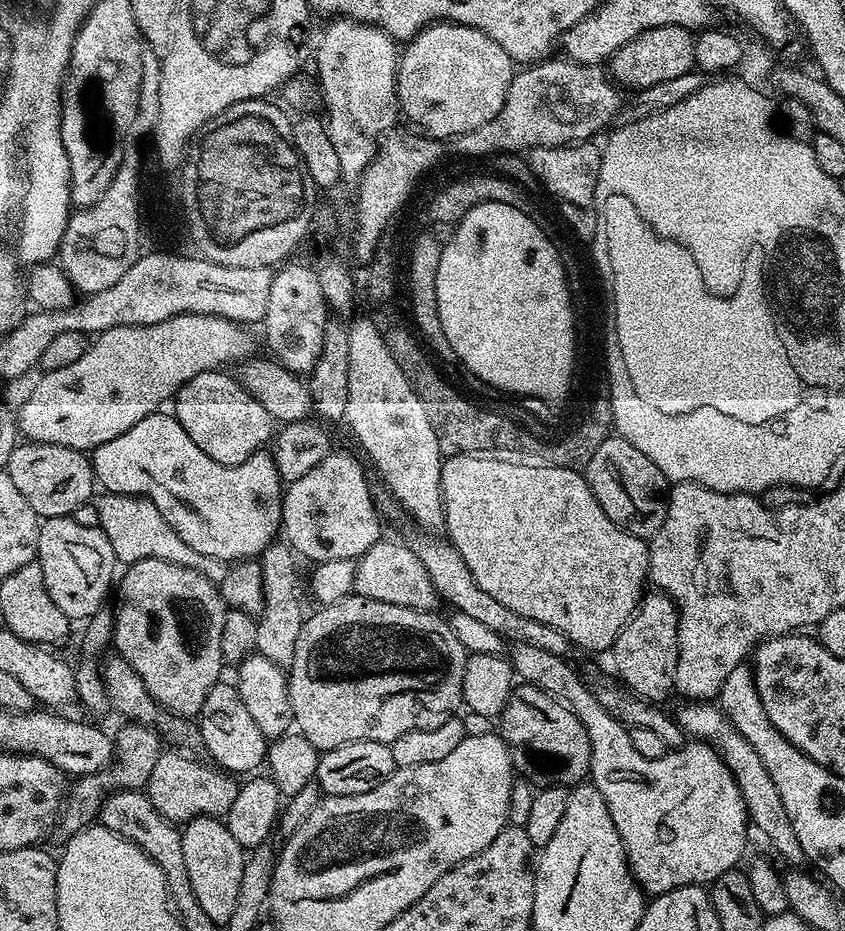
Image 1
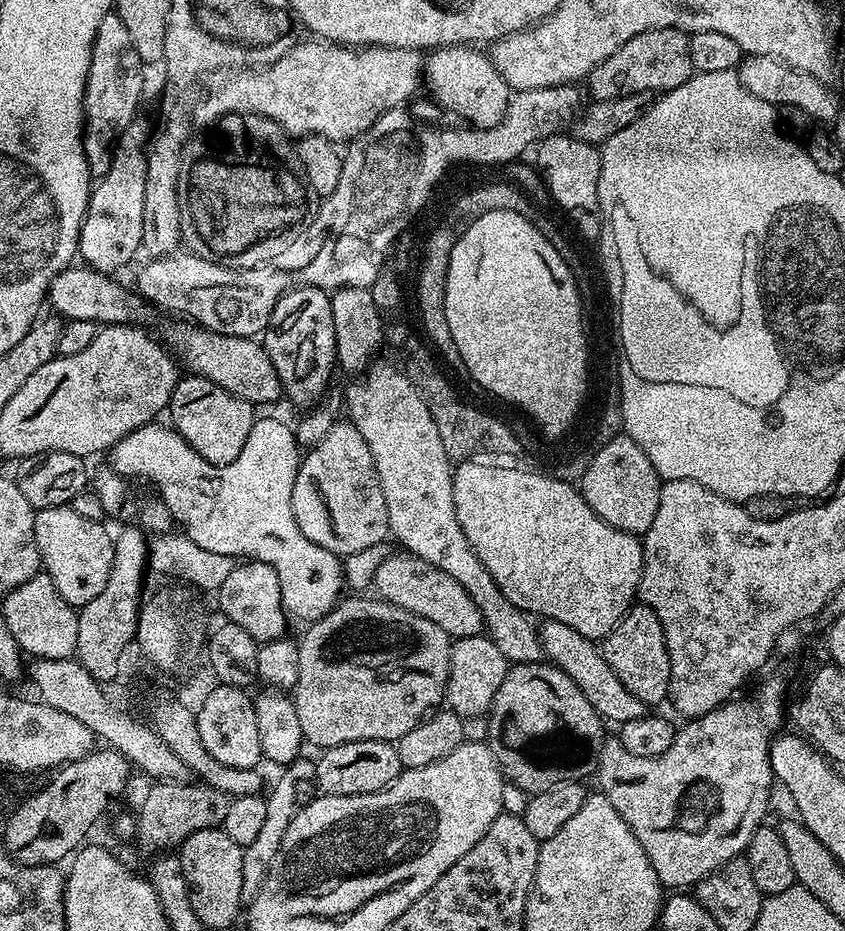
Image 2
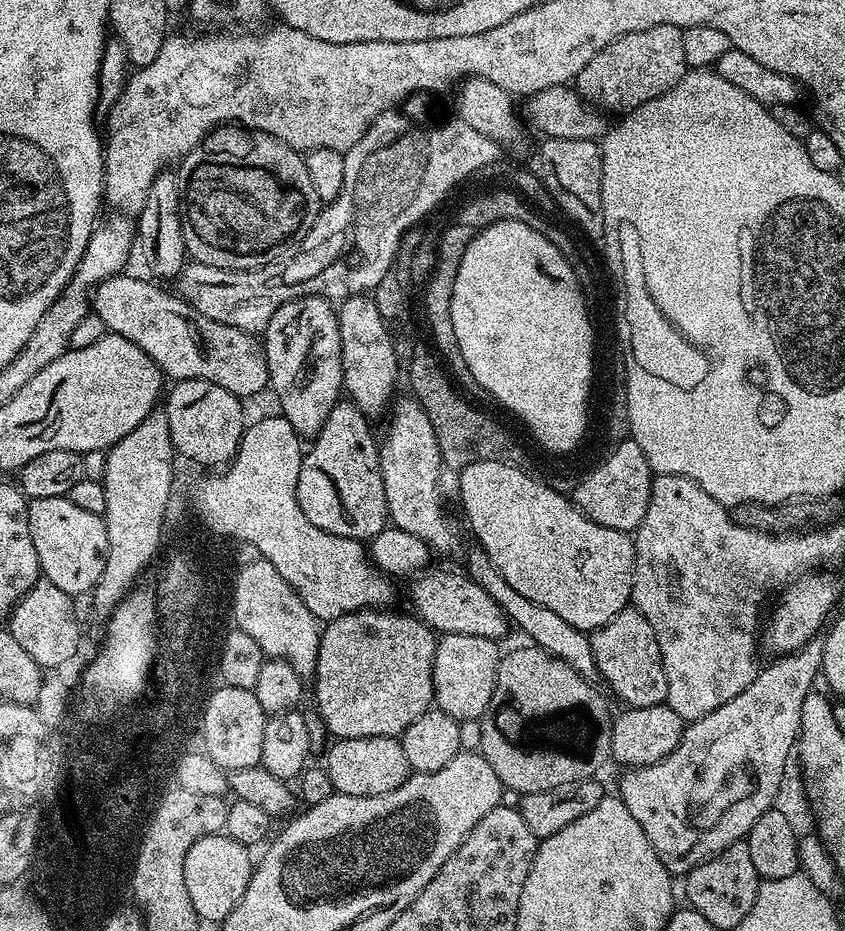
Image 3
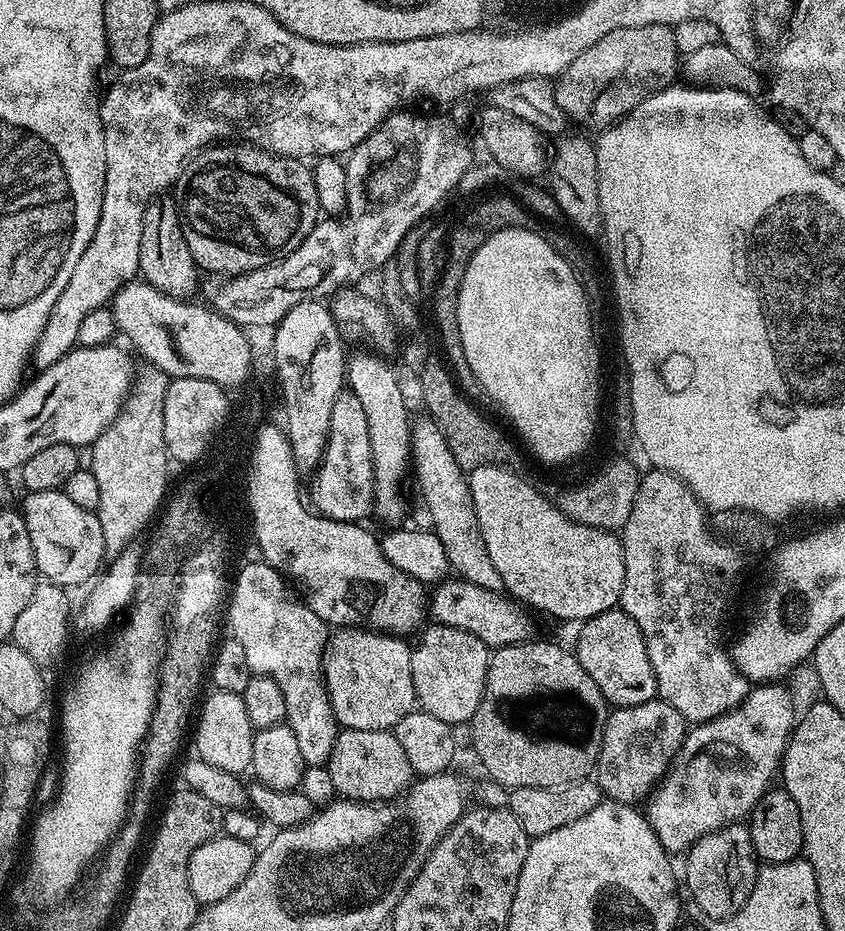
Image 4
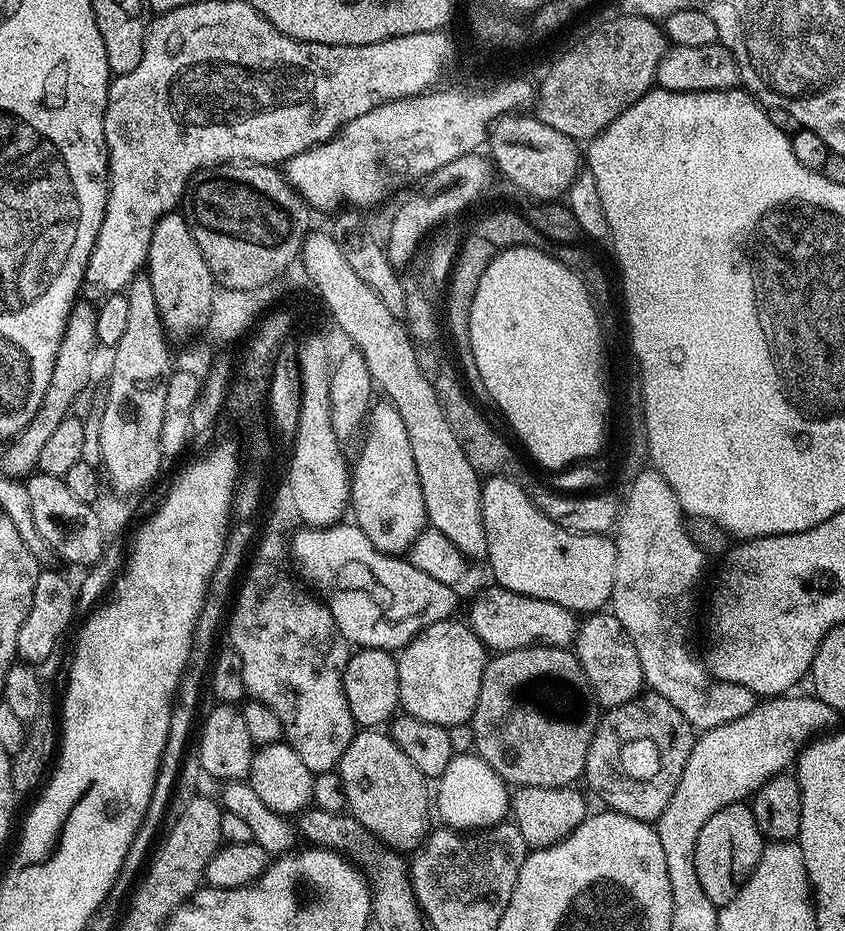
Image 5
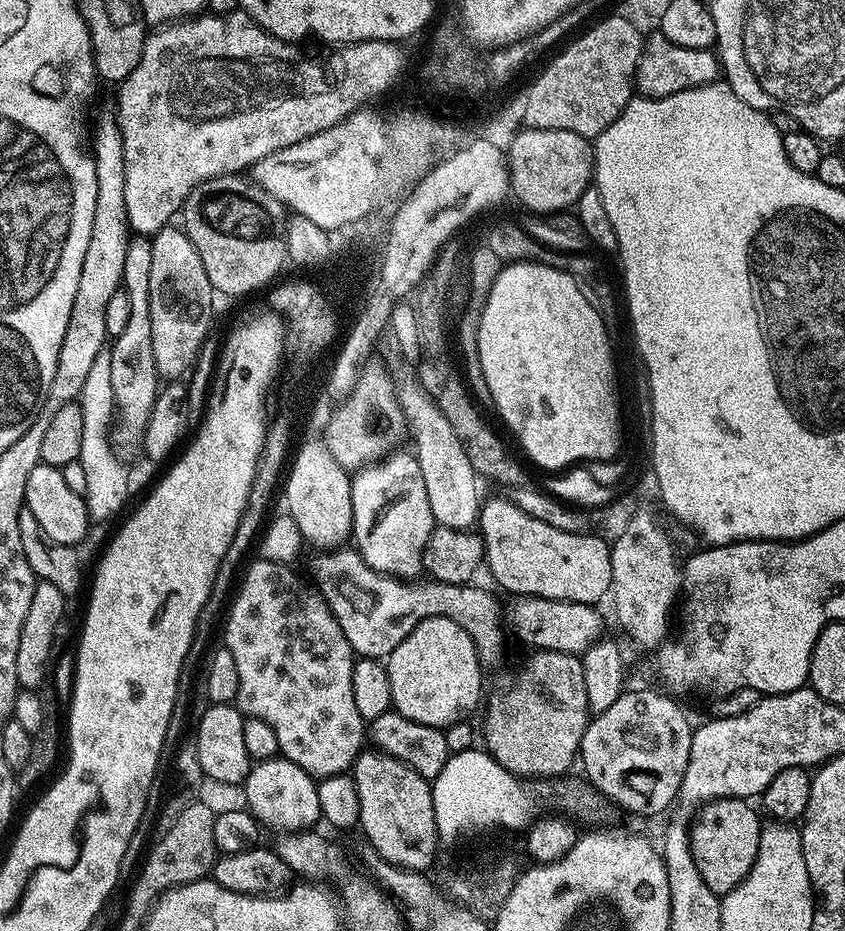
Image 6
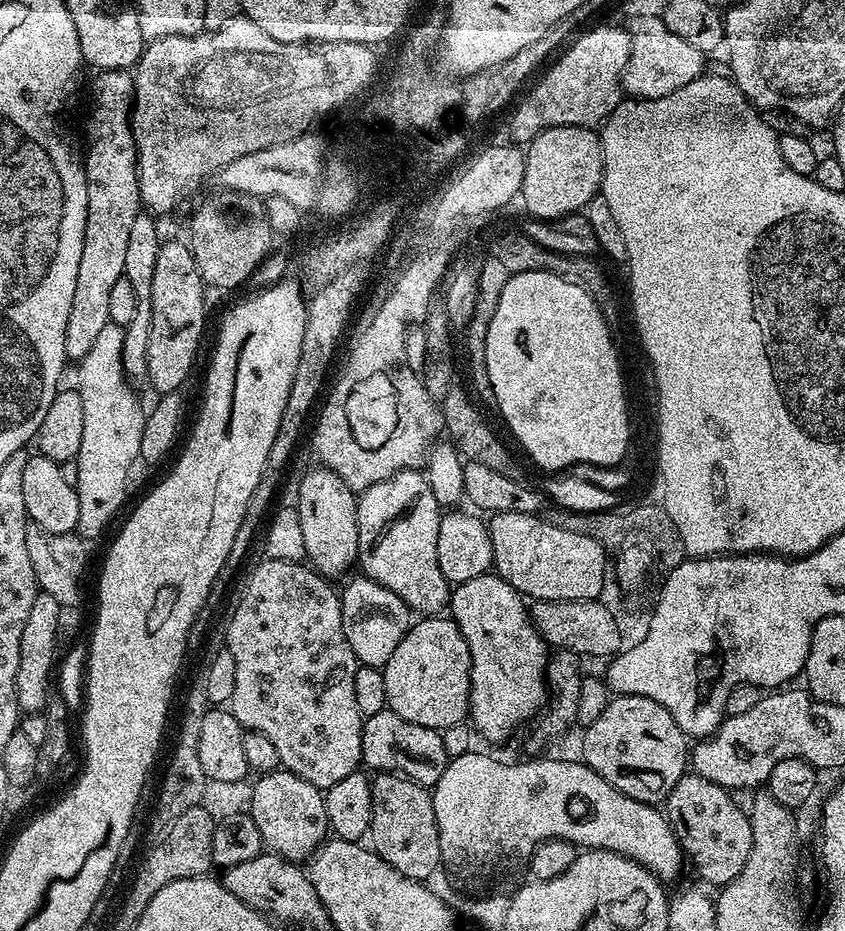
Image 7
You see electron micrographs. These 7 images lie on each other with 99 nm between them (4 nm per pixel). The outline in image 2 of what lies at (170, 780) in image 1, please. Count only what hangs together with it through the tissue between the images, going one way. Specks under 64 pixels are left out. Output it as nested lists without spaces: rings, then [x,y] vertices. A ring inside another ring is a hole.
[[[156,782],[144,796],[136,821],[136,836],[148,848],[172,850],[183,844],[190,834],[223,825],[229,797],[209,784],[195,782]]]

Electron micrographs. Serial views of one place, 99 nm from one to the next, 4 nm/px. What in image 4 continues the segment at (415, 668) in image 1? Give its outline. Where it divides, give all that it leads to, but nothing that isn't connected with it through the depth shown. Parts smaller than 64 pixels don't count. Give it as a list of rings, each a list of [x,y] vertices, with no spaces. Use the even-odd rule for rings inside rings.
[[[344,626],[329,635],[324,651],[324,681],[341,729],[387,732],[417,707],[408,642],[363,626]]]

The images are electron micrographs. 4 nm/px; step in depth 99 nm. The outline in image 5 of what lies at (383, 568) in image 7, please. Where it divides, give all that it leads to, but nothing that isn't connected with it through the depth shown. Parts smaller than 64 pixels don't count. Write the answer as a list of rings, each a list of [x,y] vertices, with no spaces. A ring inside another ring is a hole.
[[[380,398],[368,410],[363,436],[364,445],[356,460],[356,469],[353,467],[350,472],[351,515],[356,515],[354,522],[378,550],[389,554],[407,553],[414,538],[428,524],[418,466],[414,466],[414,450],[410,450],[410,434],[406,434],[406,426],[395,406]]]

